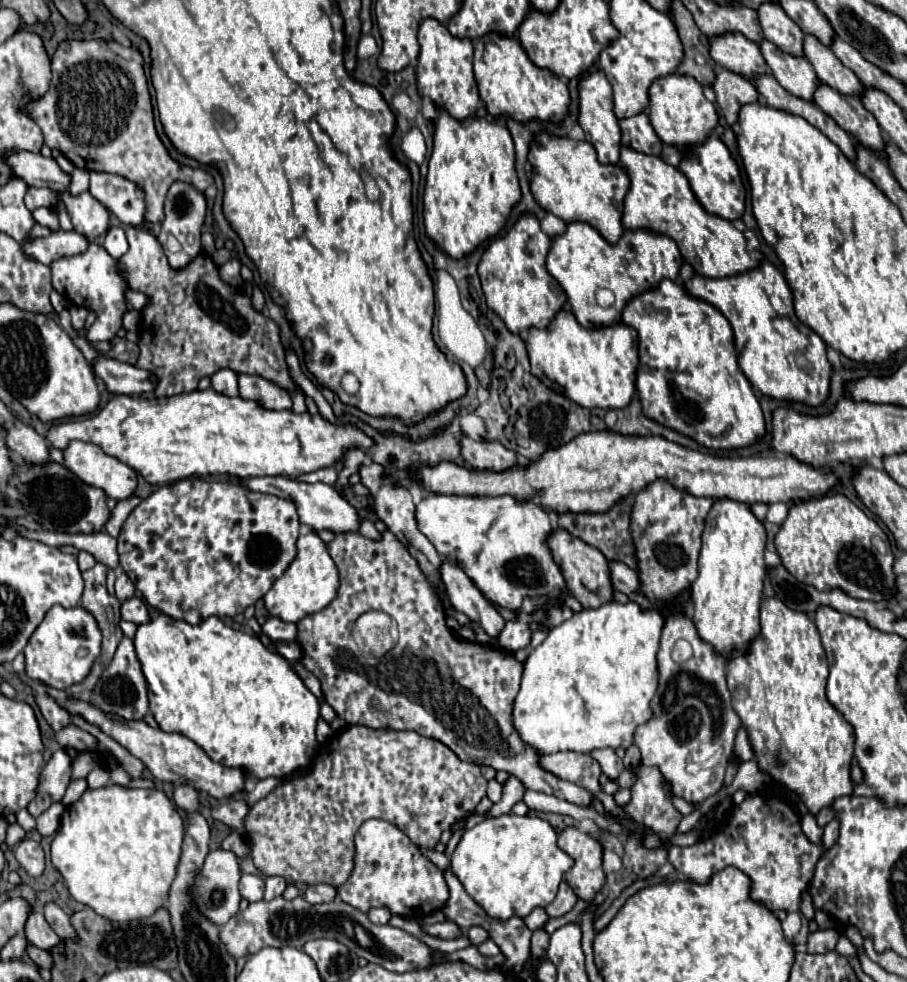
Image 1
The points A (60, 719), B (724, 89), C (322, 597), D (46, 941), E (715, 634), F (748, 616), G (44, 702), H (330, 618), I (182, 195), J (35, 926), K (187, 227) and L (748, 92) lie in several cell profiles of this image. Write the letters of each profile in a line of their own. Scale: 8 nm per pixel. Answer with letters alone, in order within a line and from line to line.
A G
B L
C
D J
E F
H
I K

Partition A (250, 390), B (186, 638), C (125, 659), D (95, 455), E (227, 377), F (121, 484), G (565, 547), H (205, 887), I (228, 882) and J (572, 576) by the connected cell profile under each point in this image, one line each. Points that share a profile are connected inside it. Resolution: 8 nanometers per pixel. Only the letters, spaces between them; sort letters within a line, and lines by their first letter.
A
B
C
D F
E
G J
H I

